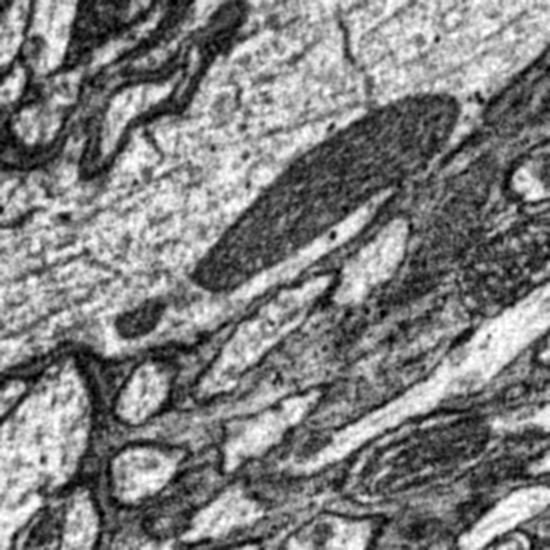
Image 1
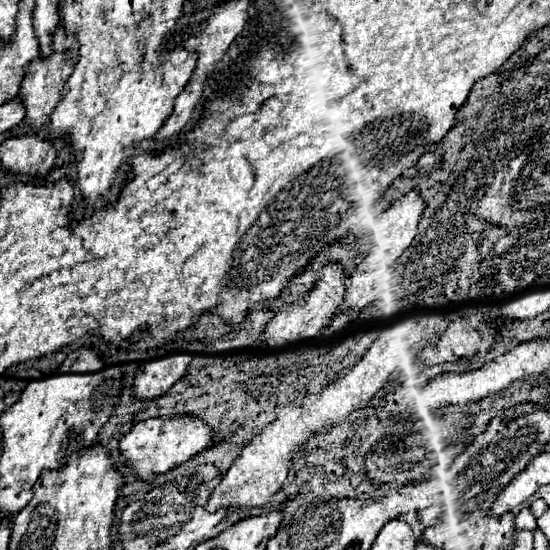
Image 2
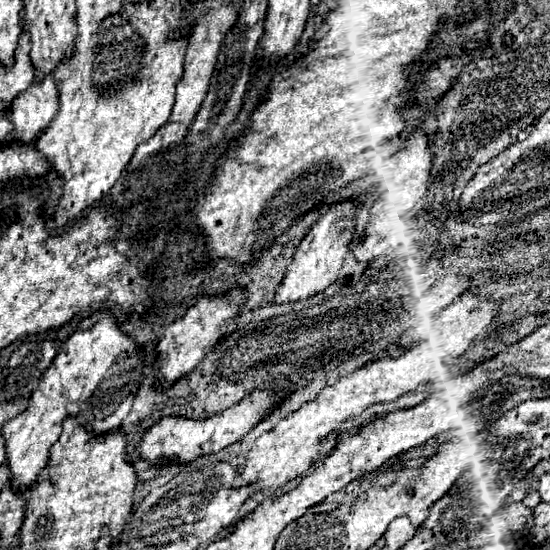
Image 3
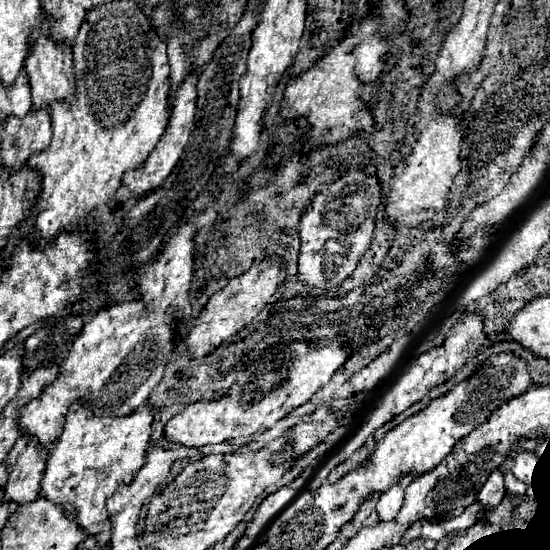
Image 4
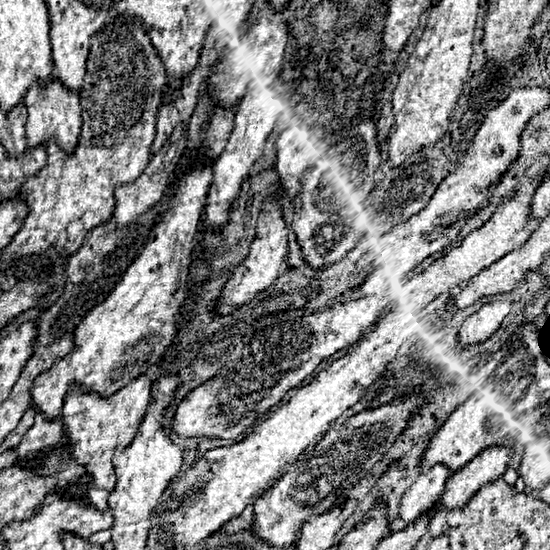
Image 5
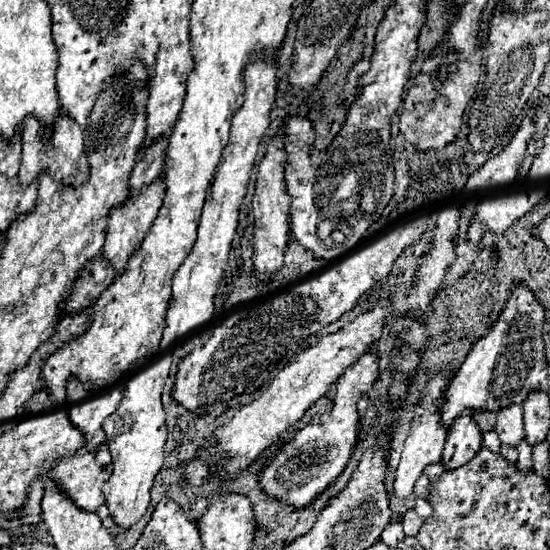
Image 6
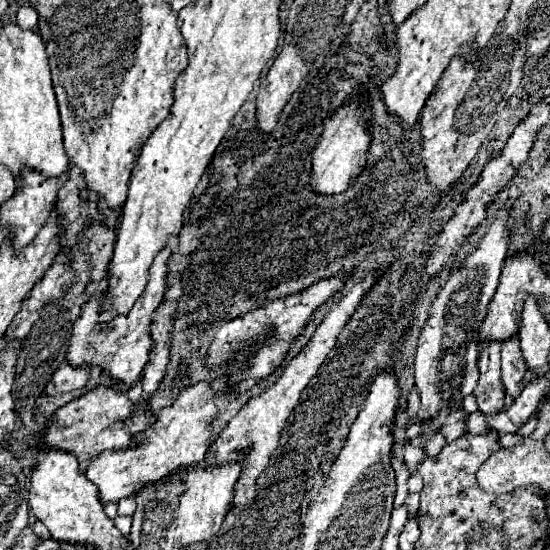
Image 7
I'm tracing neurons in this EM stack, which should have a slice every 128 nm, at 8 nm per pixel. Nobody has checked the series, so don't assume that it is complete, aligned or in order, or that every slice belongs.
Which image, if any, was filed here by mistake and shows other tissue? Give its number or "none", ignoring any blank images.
none

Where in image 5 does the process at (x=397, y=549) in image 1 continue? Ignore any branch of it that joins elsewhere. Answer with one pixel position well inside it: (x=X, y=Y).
(x=420, y=497)

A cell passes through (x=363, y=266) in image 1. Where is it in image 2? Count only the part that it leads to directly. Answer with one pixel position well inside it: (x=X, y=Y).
(x=394, y=230)

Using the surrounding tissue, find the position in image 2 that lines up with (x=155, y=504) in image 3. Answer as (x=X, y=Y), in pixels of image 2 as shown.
(x=154, y=494)

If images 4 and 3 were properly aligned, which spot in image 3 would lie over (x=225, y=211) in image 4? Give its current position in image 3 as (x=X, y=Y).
(x=218, y=210)

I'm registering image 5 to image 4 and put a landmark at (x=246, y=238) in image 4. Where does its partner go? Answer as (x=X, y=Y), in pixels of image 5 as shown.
(x=241, y=236)

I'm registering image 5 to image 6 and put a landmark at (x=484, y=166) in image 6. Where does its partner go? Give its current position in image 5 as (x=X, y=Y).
(x=470, y=137)

